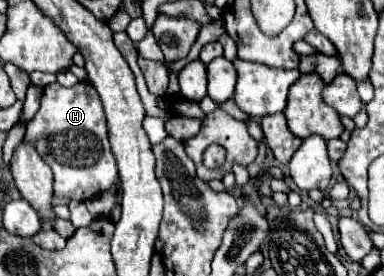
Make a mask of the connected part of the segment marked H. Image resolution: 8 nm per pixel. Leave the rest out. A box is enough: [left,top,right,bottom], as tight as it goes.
[24,81,118,201]

